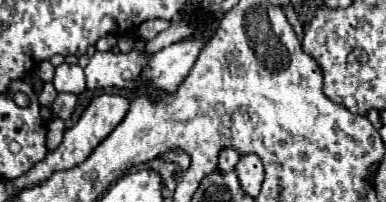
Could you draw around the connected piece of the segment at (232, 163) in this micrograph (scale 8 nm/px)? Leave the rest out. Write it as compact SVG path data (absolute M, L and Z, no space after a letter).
M224 149L222 155L220 155L220 163L218 163L218 169L222 171L222 175L224 175L226 171L232 171L232 169L236 167L238 159L240 159L240 155L238 155L234 149Z

